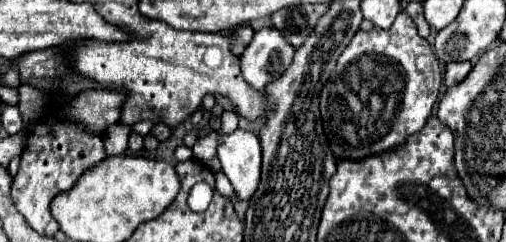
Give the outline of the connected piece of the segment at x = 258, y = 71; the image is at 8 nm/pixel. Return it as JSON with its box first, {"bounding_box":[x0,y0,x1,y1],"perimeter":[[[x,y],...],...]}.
{"bounding_box":[241,27,295,91],"perimeter":[[[265,27],[255,33],[253,41],[241,55],[241,73],[245,81],[261,91],[273,79],[277,79],[293,61],[295,49],[281,39],[277,29]]]}

